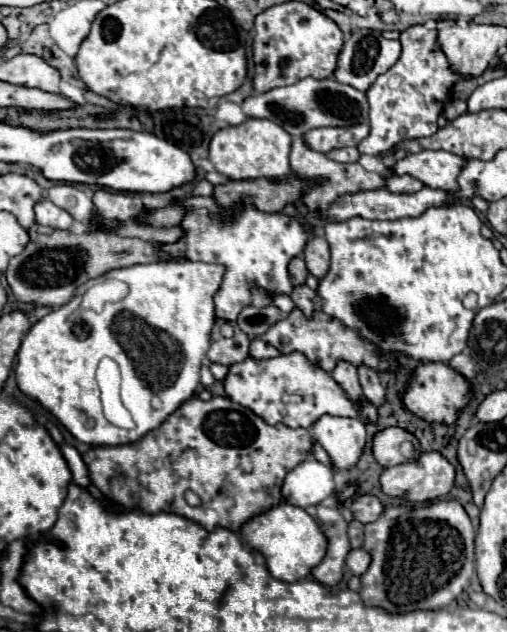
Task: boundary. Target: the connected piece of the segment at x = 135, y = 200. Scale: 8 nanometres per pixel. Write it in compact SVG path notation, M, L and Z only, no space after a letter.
M96 190L92 196L92 202L104 218L110 220L132 220L136 214L142 212L144 204L140 200L140 194L134 192L114 192L114 190Z

